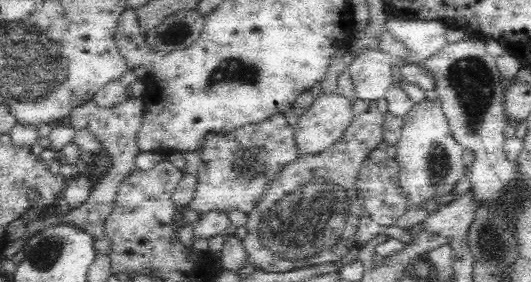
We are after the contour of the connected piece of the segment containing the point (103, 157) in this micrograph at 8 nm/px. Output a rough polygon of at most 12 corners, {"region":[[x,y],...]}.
{"region":[[99,144],[83,150],[74,177],[90,189],[112,170],[112,155]]}

